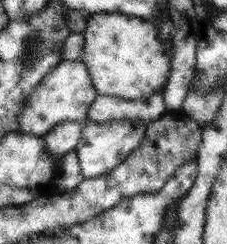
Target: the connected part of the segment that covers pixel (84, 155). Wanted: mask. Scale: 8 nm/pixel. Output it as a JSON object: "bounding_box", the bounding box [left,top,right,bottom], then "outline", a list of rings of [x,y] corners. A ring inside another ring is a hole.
{"bounding_box":[74,120,145,179],"outline":[[[87,120],[81,123],[81,134],[74,147],[81,175],[85,179],[92,179],[119,165],[141,143],[145,129],[145,122],[129,122],[129,120],[103,124]]]}

